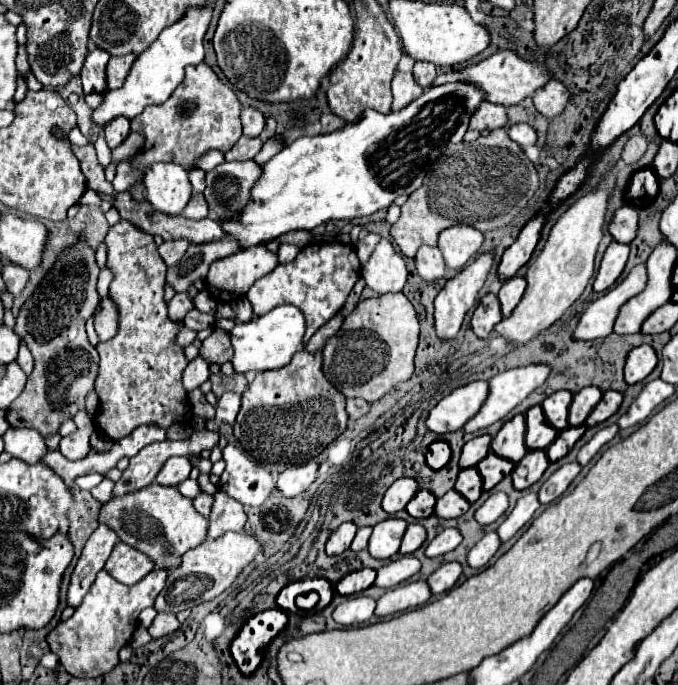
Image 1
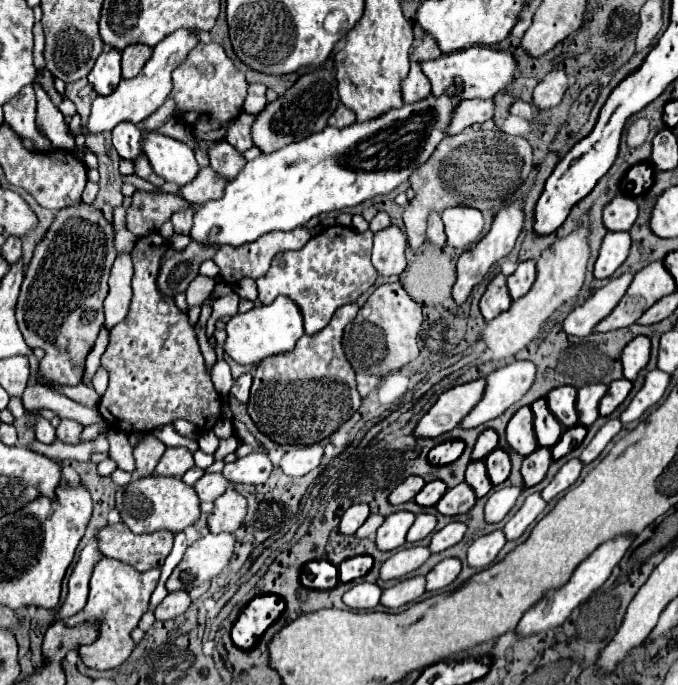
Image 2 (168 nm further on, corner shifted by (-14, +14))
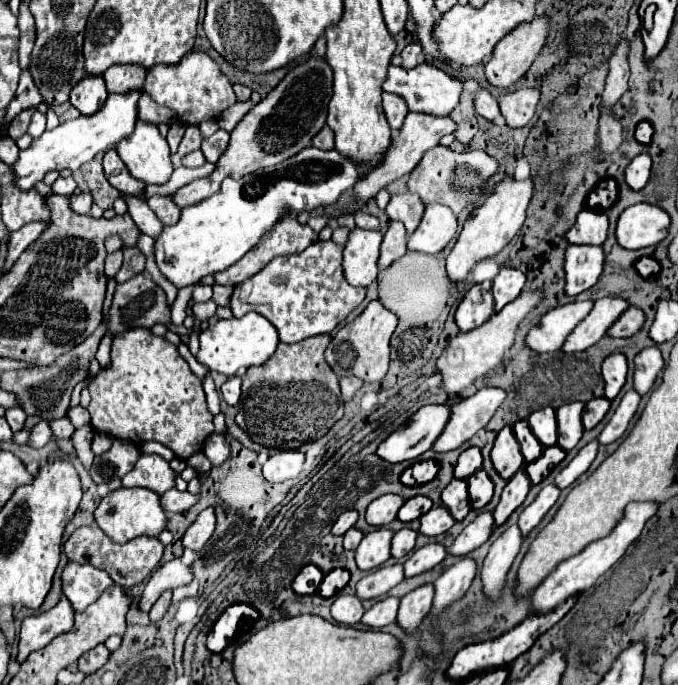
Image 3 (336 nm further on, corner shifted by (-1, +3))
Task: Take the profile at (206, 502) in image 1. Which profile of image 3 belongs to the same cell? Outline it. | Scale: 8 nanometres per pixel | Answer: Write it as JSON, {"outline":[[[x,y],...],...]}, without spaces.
{"outline":[[[173,487],[167,493],[163,493],[161,499],[167,513],[183,513],[183,511],[189,511],[201,499],[201,493],[193,495],[189,491],[179,491]]]}

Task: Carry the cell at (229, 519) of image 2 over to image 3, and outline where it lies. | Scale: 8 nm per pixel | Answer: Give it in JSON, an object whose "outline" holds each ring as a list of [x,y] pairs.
{"outline":[[[215,507],[201,511],[199,517],[195,519],[195,523],[183,535],[183,547],[189,547],[193,551],[201,551],[215,531],[215,521],[217,521]]]}

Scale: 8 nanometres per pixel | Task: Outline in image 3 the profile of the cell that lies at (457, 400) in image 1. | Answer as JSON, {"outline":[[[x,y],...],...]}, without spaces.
{"outline":[[[451,403],[421,407],[407,427],[395,429],[377,449],[377,455],[389,463],[417,459],[433,447],[451,417]]]}

